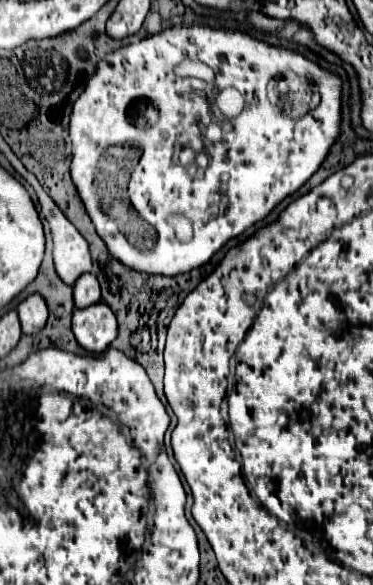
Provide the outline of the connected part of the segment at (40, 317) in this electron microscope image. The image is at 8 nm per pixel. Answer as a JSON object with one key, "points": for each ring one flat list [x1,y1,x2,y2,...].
{"points":[[32,294,24,302,20,302,18,318,22,324,22,332,28,336,36,336,48,320,48,308,44,298,40,294]]}

